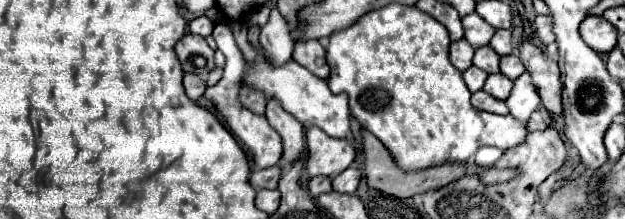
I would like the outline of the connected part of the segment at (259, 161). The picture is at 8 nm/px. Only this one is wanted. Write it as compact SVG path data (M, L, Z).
M215 24L215 30L211 34L217 42L217 48L225 54L225 68L223 68L223 78L205 90L205 98L209 102L215 104L217 112L223 116L225 124L229 126L229 130L247 146L247 150L251 152L253 156L253 164L257 170L261 168L269 168L269 166L275 166L281 156L283 156L283 140L279 136L279 132L275 132L271 128L271 124L267 122L265 116L259 116L259 114L253 114L251 110L247 110L241 102L239 102L239 88L241 88L241 80L243 80L243 72L245 72L245 60L241 56L241 50L233 38L233 32L229 30L229 26L225 24Z

